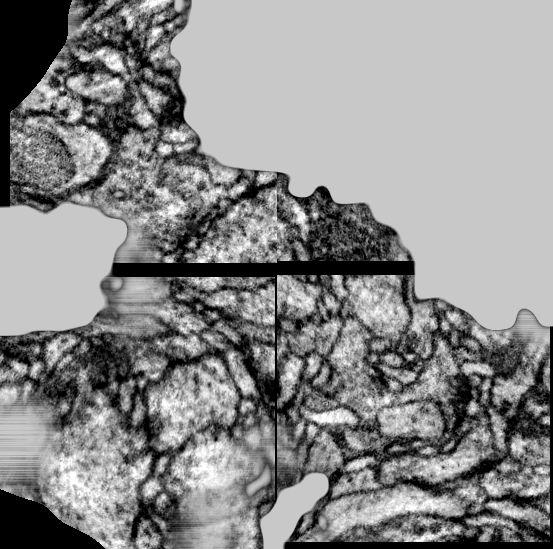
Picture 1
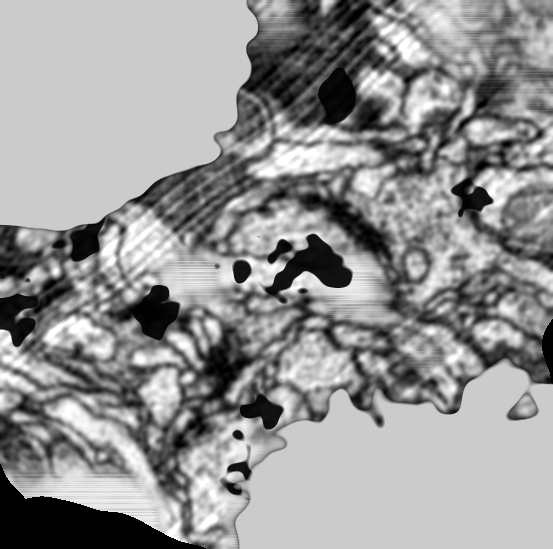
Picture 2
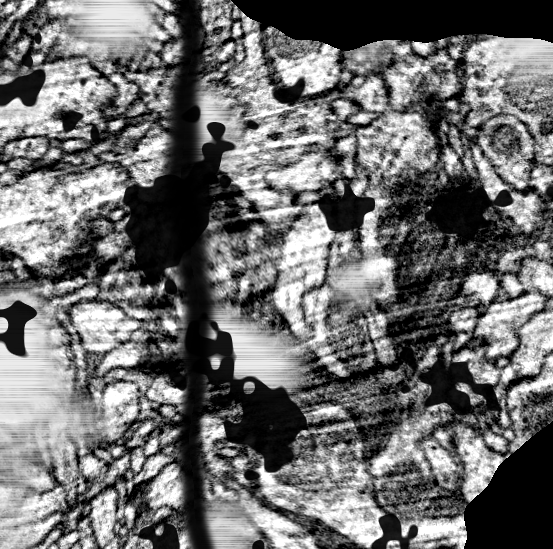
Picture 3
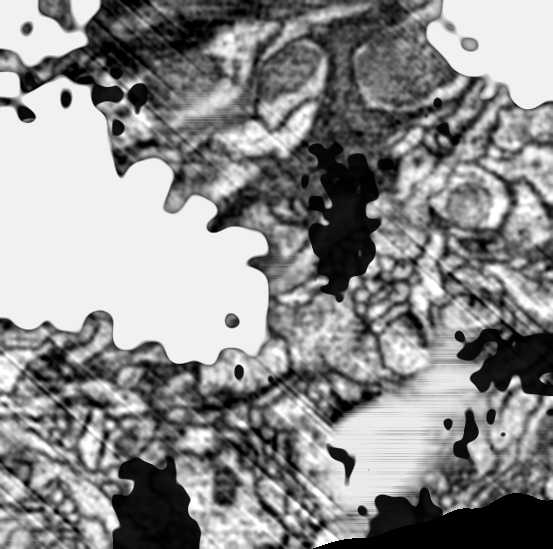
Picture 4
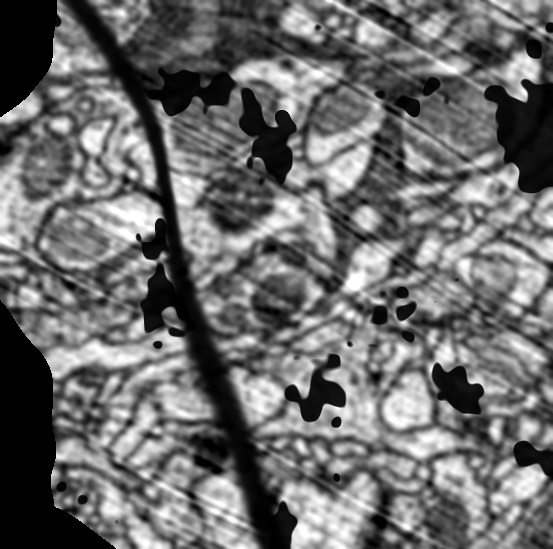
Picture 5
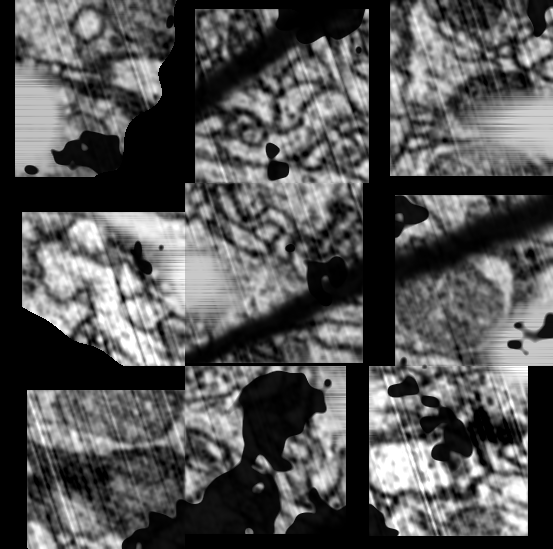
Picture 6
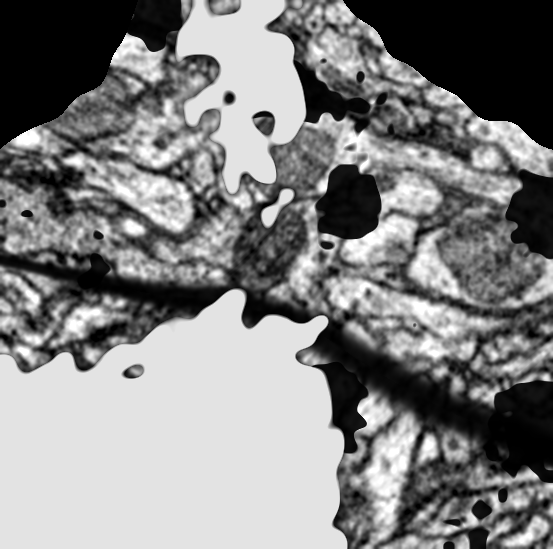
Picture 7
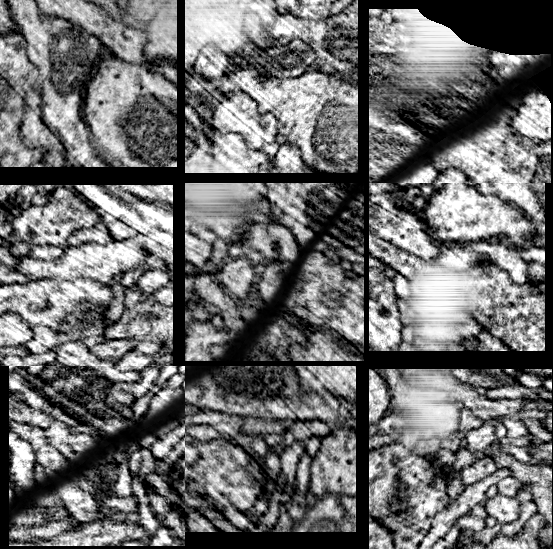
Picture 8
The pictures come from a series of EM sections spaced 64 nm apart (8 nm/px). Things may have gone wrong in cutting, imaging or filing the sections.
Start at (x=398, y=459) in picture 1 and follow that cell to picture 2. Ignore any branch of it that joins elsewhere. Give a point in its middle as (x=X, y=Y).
(x=2, y=340)

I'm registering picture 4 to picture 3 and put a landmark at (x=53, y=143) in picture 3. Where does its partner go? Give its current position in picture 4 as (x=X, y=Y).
(x=256, y=478)

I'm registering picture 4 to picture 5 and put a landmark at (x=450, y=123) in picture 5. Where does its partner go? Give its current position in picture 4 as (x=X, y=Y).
(x=399, y=65)

